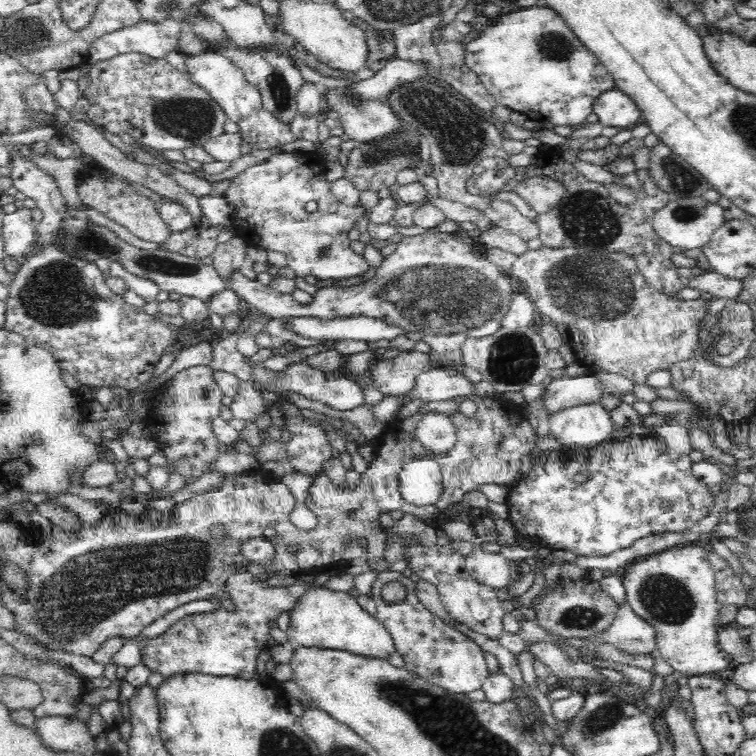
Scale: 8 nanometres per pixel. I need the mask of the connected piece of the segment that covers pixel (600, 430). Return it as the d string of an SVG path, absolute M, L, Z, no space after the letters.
M598 402L582 404L550 417L549 433L564 446L590 448L612 437L609 416Z

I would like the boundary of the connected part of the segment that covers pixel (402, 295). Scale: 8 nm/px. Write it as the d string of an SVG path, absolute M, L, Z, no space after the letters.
M422 232L416 236L406 236L398 242L393 254L380 260L382 264L375 270L376 274L370 280L348 288L332 286L317 290L309 306L297 304L290 294L280 294L269 286L261 285L257 280L249 280L241 272L238 272L228 284L240 299L245 299L260 313L273 319L314 316L330 321L356 319L362 316L380 320L407 333L418 332L422 341L430 346L435 366L455 367L463 365L462 348L470 336L485 338L503 327L503 321L508 316L513 296L516 294L512 280L504 276L496 264L484 254L474 254L478 245L479 242L470 244L446 232Z

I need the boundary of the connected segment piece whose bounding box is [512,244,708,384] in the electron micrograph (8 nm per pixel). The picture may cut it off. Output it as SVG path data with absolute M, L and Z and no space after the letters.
M579 246L578 248L548 248L540 247L536 250L530 250L525 256L517 258L513 264L513 278L517 277L526 282L526 294L533 301L533 304L540 310L541 316L548 317L552 322L559 322L566 325L568 329L568 344L576 354L579 363L590 368L592 371L614 372L614 374L622 374L628 380L632 380L636 384L644 384L646 377L655 370L666 370L669 364L680 359L685 359L691 355L692 351L697 349L699 344L699 333L704 322L704 316L707 313L707 302L701 298L694 300L678 301L673 300L671 296L664 292L655 290L645 277L640 273L637 263L632 257L624 255L620 252L596 252L592 250L592 246Z

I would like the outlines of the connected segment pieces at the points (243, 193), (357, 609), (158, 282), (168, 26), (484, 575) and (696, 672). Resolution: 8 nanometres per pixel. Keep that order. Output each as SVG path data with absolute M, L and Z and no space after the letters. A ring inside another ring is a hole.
M278 153L271 155L266 160L259 162L256 165L250 166L246 170L237 174L231 180L229 187L224 191L221 196L226 200L227 204L234 210L233 227L236 230L237 239L244 240L248 246L262 247L266 250L274 250L286 255L288 260L288 268L292 269L296 276L314 276L317 280L330 280L330 282L336 282L336 280L348 280L348 278L356 278L356 276L362 276L369 272L372 268L362 255L355 254L351 249L351 241L348 237L348 233L351 228L357 222L357 219L366 213L366 209L361 204L355 206L348 206L345 203L340 202L331 192L330 181L328 181L325 175L326 168L322 162L322 157L316 153Z
M320 586L308 587L306 594L290 610L289 627L285 631L288 644L296 647L318 647L343 650L365 658L388 660L396 654L396 643L390 631L375 615L364 611L356 598L348 592L336 591Z
M79 213L77 216L64 215L59 222L57 230L57 246L68 257L78 258L86 263L96 265L98 260L110 260L111 263L120 263L124 271L140 277L140 279L152 281L160 291L178 293L181 297L193 297L204 300L208 304L210 296L226 290L226 283L218 278L211 261L192 259L168 249L158 248L145 250L128 244L118 234L106 226L94 224L90 218Z
M172 14L160 24L142 20L136 26L112 32L92 44L87 63L94 66L129 52L165 58L168 52L178 50L179 25L176 15Z
M477 547L465 557L465 567L480 583L493 589L504 588L510 582L510 563L500 554Z
M691 544L684 547L673 547L668 550L648 555L643 559L635 560L623 569L623 585L626 599L634 612L644 617L658 631L658 652L665 662L672 666L675 676L686 677L729 673L736 664L736 659L717 649L715 634L721 628L719 604L715 599L716 589L712 569L708 564L705 544Z

